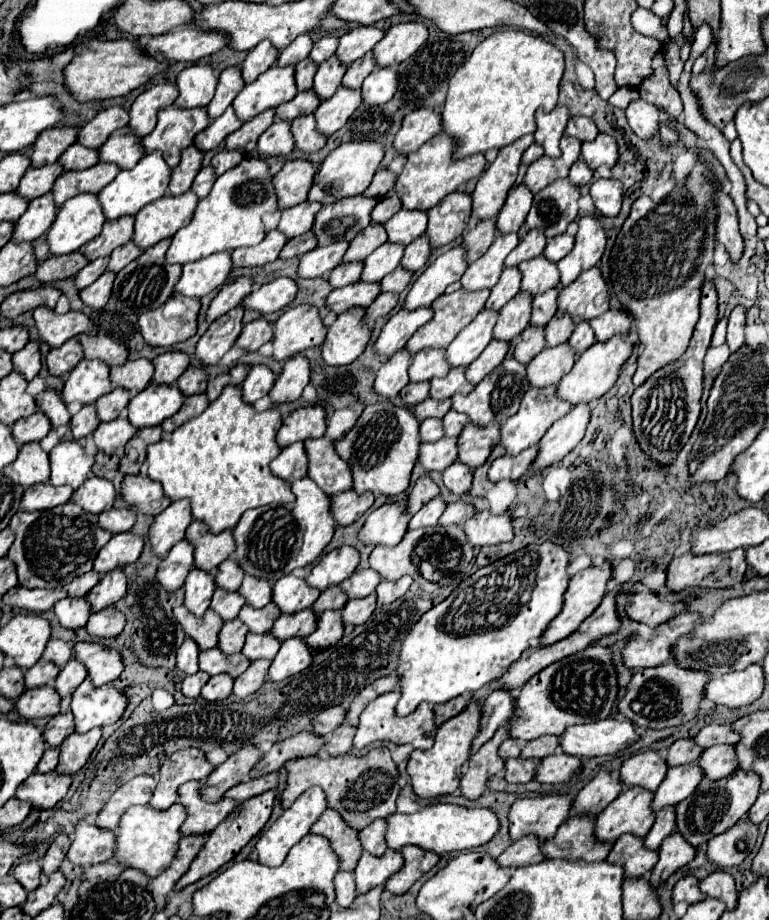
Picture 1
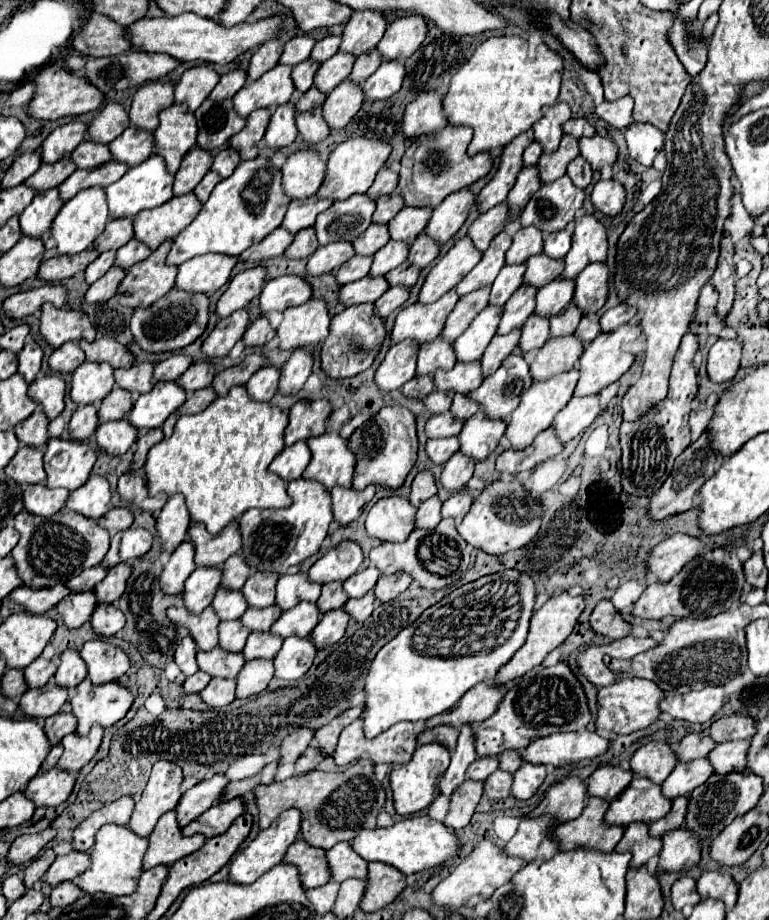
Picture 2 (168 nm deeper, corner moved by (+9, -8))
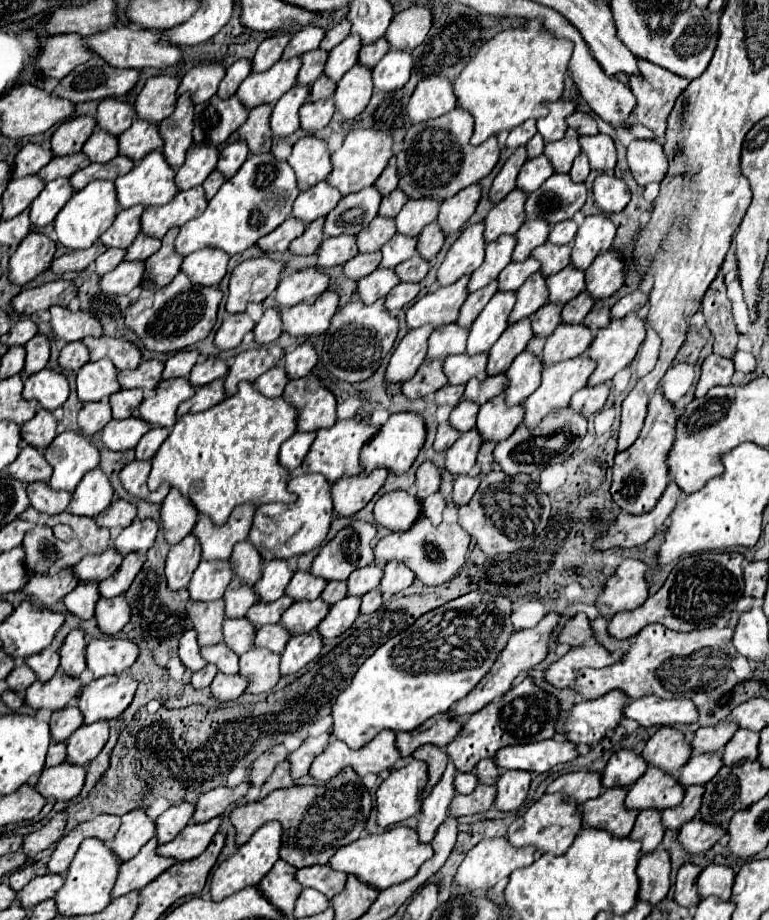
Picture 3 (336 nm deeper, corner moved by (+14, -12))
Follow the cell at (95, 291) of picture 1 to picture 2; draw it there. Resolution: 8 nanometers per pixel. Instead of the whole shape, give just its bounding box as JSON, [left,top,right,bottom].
[85,266,125,304]

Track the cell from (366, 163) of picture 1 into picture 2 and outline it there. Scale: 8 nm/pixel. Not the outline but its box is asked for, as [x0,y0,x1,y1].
[317,140,391,202]

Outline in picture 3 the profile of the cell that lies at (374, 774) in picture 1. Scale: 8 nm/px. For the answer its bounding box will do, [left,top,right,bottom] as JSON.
[230,768,372,868]

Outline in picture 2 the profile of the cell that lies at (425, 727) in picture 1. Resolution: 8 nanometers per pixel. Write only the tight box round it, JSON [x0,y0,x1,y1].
[333,718,417,766]

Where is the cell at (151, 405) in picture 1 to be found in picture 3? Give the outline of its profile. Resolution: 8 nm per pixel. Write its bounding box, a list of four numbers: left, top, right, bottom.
[140,378,196,428]

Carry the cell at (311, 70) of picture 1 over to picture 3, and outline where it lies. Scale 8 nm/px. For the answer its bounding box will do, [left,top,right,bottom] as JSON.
[298,48,328,86]

